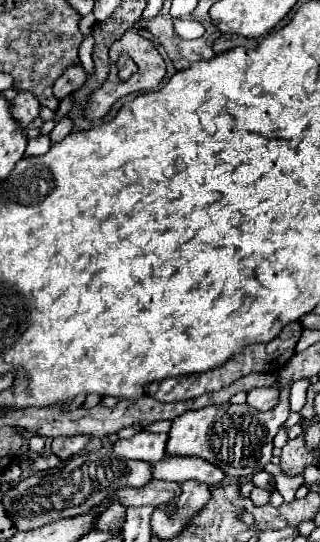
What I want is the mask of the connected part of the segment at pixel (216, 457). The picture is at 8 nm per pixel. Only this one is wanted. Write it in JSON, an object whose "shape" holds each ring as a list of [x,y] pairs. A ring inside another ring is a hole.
{"shape":[[[290,385],[280,389],[280,401],[278,405],[266,413],[254,411],[250,405],[210,405],[198,411],[186,411],[186,415],[180,415],[174,419],[174,425],[170,429],[170,439],[166,445],[166,455],[176,457],[200,457],[208,463],[220,467],[226,475],[232,477],[246,477],[252,475],[258,469],[264,469],[264,465],[272,459],[272,439],[278,433],[280,425],[290,415]]]}

